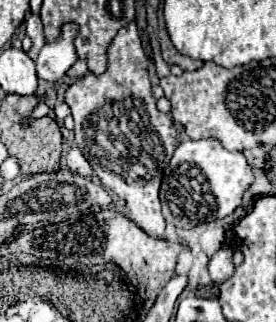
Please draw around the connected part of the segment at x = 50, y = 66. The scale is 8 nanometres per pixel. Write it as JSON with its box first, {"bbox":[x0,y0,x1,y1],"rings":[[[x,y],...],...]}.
{"bbox":[36,24,76,82],"rings":[[[66,24],[62,28],[62,38],[54,44],[46,44],[36,58],[36,72],[40,80],[56,82],[66,74],[66,70],[76,62],[76,50],[72,40],[76,36],[76,26]]]}

